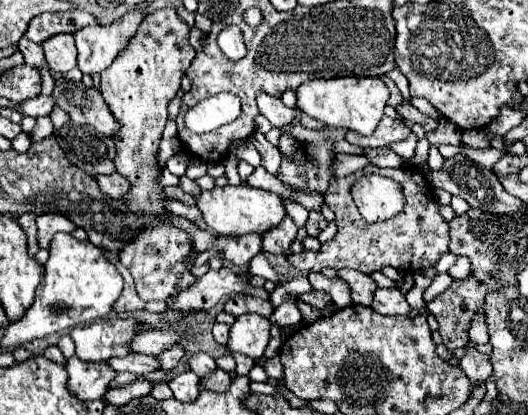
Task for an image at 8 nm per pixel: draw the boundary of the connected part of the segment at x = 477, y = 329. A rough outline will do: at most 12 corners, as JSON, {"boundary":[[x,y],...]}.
{"boundary":[[485,312],[473,320],[469,338],[477,344],[487,344]]}

